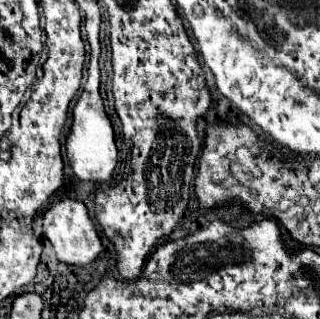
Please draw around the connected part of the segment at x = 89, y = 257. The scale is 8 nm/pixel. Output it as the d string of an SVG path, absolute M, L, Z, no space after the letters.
M73 198L59 200L45 212L43 232L45 232L47 240L53 244L55 252L57 252L57 258L65 264L71 264L71 266L85 266L85 264L93 262L99 256L99 252L103 250L99 232L93 224L85 204L79 202L79 200L73 200Z

